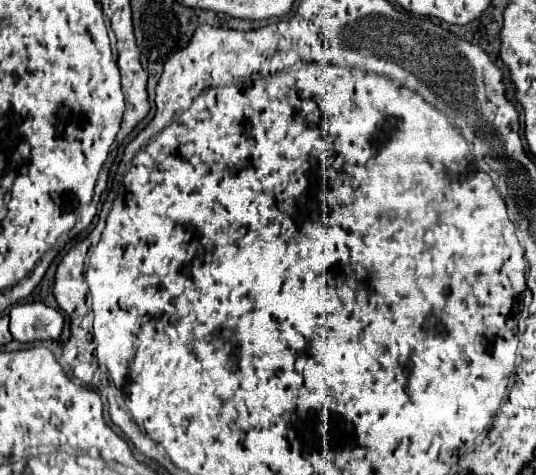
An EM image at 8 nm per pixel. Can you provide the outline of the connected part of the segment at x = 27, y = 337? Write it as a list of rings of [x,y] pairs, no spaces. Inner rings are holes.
[[[42,302],[16,304],[10,310],[10,332],[14,340],[22,344],[32,344],[46,338],[56,340],[62,332],[62,326],[64,316]]]

